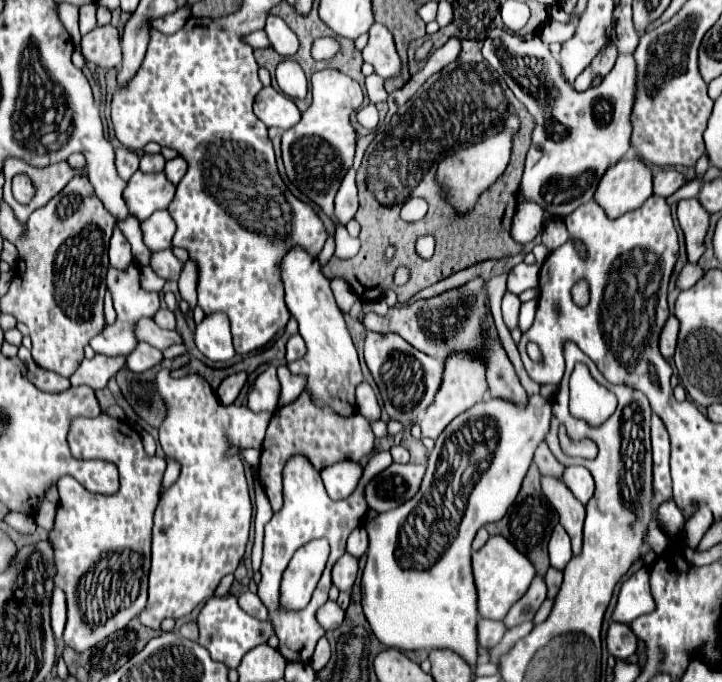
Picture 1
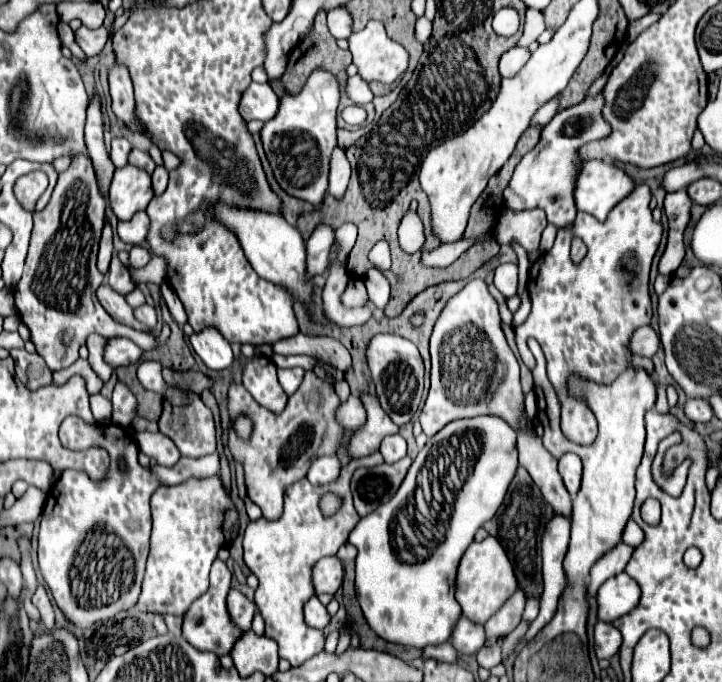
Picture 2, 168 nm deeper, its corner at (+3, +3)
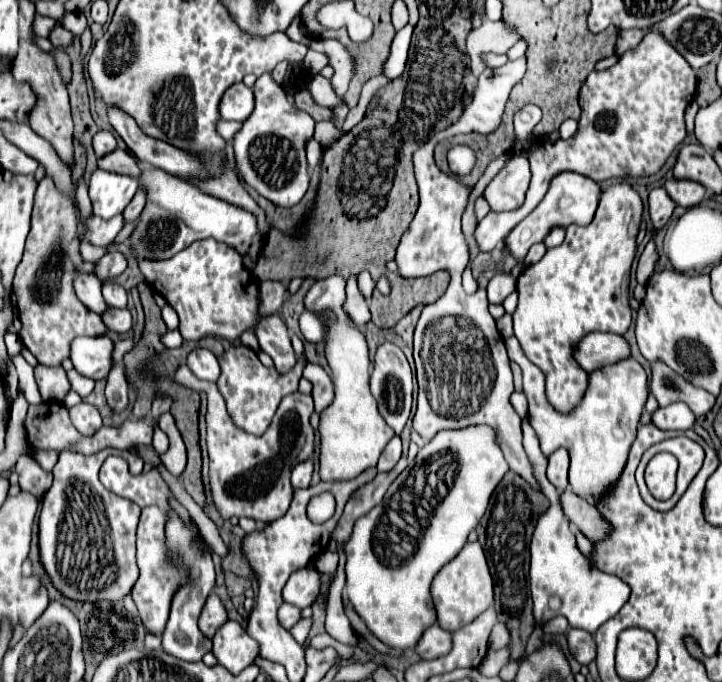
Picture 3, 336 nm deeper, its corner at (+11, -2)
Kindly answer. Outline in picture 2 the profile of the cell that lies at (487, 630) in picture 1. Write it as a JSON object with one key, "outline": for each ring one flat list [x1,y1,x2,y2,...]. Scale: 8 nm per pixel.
{"outline":[[460,616,456,622,456,628,452,630,450,644,456,648,458,654,474,654,478,652,486,642,484,626,468,622,468,618]]}

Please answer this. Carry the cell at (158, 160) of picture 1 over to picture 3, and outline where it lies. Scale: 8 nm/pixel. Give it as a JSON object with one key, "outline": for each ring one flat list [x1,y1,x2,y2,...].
{"outline":[[116,149,116,151,108,153,106,157,98,159,98,167,112,171,112,173,130,175,130,177,140,179,140,167,138,167,136,159,128,151,122,151,122,149]]}

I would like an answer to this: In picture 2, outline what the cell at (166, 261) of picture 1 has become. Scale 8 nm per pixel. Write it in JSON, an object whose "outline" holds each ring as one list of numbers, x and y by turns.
{"outline":[[132,246,128,254,130,254,130,266,134,266,134,268,142,268,150,260,150,252,142,246]]}

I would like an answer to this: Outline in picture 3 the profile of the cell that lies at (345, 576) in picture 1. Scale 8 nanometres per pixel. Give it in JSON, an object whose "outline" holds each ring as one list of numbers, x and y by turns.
{"outline":[[302,567,296,573,292,573,292,577,288,579,282,595,286,603,292,603,300,609,310,607,318,595,320,595,320,573,316,569,310,567]]}

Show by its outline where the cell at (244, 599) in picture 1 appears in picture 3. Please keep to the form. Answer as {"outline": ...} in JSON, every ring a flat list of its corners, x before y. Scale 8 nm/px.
{"outline":[[212,593,206,601,202,617,200,617,200,631,204,631,204,635,212,637,226,621,228,621,228,611,222,605,220,597,216,593]]}

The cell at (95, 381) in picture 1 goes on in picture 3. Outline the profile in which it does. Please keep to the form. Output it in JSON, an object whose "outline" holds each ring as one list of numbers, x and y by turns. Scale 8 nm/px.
{"outline":[[38,365,34,369,34,375,36,375,40,395,46,403,54,403,54,401,62,403,68,391,72,389,68,375,62,367,40,367]]}

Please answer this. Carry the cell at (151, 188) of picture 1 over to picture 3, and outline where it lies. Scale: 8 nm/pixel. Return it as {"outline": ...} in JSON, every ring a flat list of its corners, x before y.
{"outline":[[96,169,90,177,90,199,94,215,102,219,112,219,114,215,120,215,136,195,138,187,138,179]]}

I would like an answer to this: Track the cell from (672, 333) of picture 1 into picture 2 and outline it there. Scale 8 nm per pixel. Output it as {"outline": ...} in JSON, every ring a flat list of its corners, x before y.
{"outline":[[642,326,640,330,636,330,632,334,632,342,628,344,632,354,638,354,642,358,652,358,656,354,658,346,660,346,658,334,650,326]]}

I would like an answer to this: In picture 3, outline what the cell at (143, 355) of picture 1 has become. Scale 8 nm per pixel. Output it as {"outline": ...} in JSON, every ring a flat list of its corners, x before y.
{"outline":[[80,337,72,341,70,359,74,369,94,381,106,379,112,369,114,343,110,337]]}

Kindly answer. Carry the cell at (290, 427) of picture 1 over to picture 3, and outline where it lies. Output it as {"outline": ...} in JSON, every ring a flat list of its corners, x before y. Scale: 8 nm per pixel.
{"outline":[[182,365,174,371,172,375,174,381,190,387,190,389,196,389,196,391,206,391,208,406,206,413,206,426,207,426,207,449,208,455,210,455,210,485,212,485,212,499,214,499,214,505,220,509,222,517,224,519,230,519,232,515,236,517,250,517,250,519,256,519,256,521,262,521,262,523,272,523,276,521,278,517,282,517,286,511,288,511,288,499,292,501,292,485,290,485,290,473,292,473,292,467,296,467,298,461,298,455,306,443,306,433,304,433,304,427,310,427,310,415,314,413,314,399,312,395,304,395,300,391,292,393,292,395,286,395,272,419,272,425,268,427,268,431,260,437,256,435,250,435,246,433,244,429,240,429,228,415,226,411,226,401,218,389,216,383,208,383,208,381,200,381,192,375,192,371]]}

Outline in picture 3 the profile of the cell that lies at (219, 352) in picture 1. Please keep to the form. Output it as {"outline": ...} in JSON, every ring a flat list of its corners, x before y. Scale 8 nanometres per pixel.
{"outline":[[194,349,188,355,188,367,202,381,218,381,220,377,218,357,210,349]]}

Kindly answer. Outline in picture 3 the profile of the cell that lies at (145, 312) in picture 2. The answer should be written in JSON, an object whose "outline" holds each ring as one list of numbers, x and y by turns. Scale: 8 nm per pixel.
{"outline":[[110,309,104,315,104,323,108,329,118,331,118,333,126,333,132,329,132,315,128,309]]}

